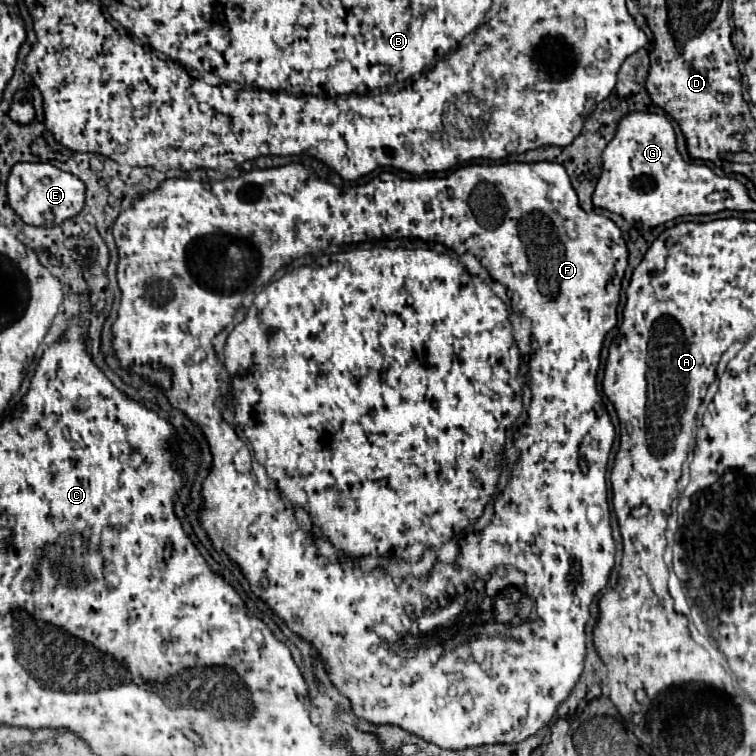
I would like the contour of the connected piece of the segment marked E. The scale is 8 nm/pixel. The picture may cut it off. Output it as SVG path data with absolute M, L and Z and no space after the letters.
M16 163L6 181L8 205L28 225L50 227L78 215L84 207L84 183L50 163Z

